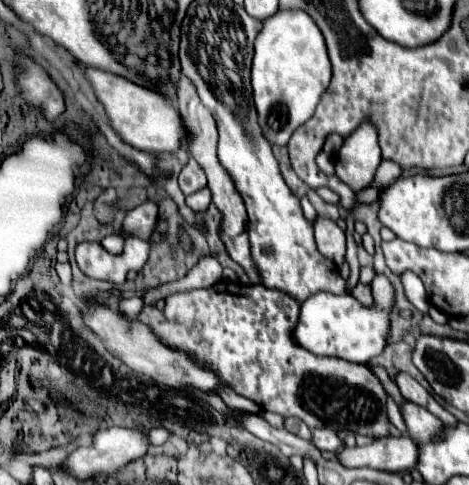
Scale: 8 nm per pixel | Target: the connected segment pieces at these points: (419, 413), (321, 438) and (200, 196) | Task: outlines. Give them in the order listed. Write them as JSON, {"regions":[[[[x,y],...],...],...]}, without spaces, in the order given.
{"regions":[[[[405,402],[403,418],[405,418],[405,424],[409,428],[409,436],[415,442],[427,442],[427,438],[431,438],[431,434],[435,434],[435,426],[443,424],[431,412],[427,412],[425,408],[411,404],[411,402]]],[[[319,428],[319,430],[313,430],[311,442],[313,442],[313,446],[319,448],[321,452],[327,450],[327,452],[333,452],[333,454],[339,452],[341,446],[343,446],[343,442],[339,440],[337,432],[331,430],[331,428]]],[[[207,186],[187,196],[187,206],[193,208],[195,212],[203,212],[209,204],[211,204],[211,190]]]]}

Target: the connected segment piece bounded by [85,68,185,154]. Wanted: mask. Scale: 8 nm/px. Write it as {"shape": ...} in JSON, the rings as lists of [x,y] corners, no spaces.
{"shape":[[[85,68],[85,76],[91,82],[95,98],[103,104],[113,130],[121,136],[125,144],[151,154],[159,154],[167,150],[171,152],[181,146],[185,138],[185,128],[183,128],[179,112],[175,110],[175,104],[169,98],[163,98],[161,94],[153,90],[147,90],[121,76],[115,76],[97,68]]]}

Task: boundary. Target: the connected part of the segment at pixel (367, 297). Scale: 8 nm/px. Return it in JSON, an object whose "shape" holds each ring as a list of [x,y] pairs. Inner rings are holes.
{"shape":[[[357,282],[357,286],[351,290],[351,294],[353,294],[363,306],[371,306],[371,302],[373,302],[371,286],[369,286],[369,284],[361,284],[361,282]]]}

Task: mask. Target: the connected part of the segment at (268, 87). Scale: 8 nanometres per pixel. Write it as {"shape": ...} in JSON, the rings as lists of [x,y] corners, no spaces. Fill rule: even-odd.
{"shape":[[[279,10],[277,14],[273,14],[263,22],[263,30],[255,40],[251,86],[253,86],[253,100],[259,116],[259,126],[263,130],[263,136],[273,146],[287,146],[297,126],[301,126],[313,116],[321,94],[329,86],[329,80],[331,80],[331,64],[329,64],[325,40],[309,14],[305,14],[303,10]]]}

